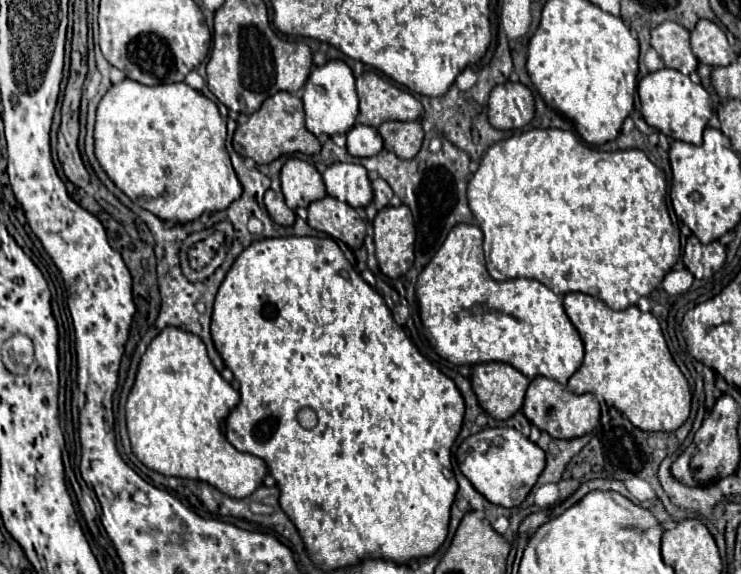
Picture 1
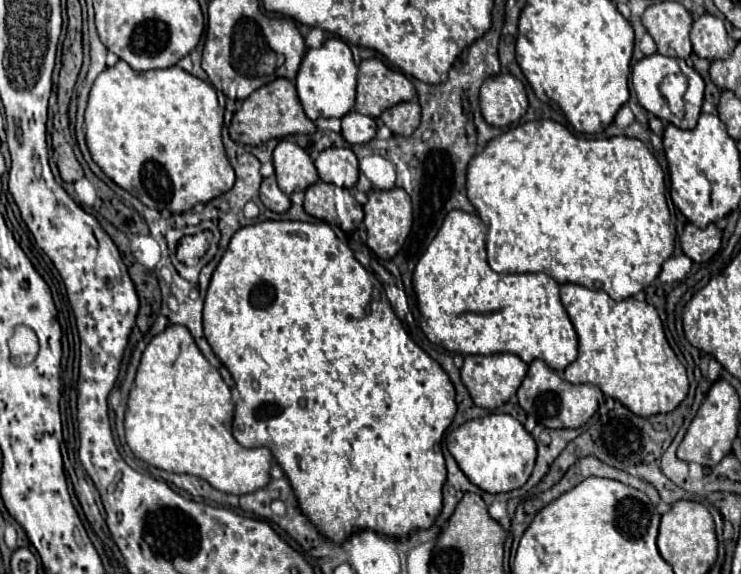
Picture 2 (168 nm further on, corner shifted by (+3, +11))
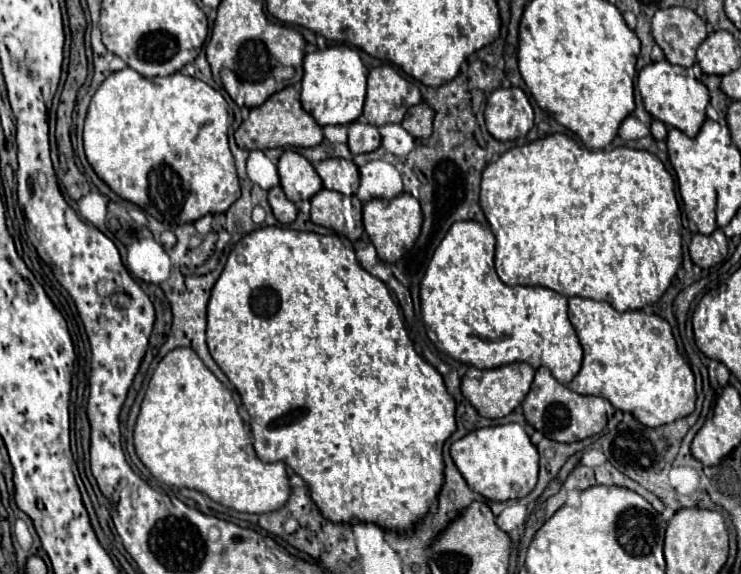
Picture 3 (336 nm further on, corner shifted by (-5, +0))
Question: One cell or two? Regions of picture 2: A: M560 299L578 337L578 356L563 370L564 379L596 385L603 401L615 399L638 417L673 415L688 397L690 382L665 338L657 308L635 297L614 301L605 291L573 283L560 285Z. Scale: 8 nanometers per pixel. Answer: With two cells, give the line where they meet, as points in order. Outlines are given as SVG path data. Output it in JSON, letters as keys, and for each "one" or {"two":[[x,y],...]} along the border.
{"A":"one"}

